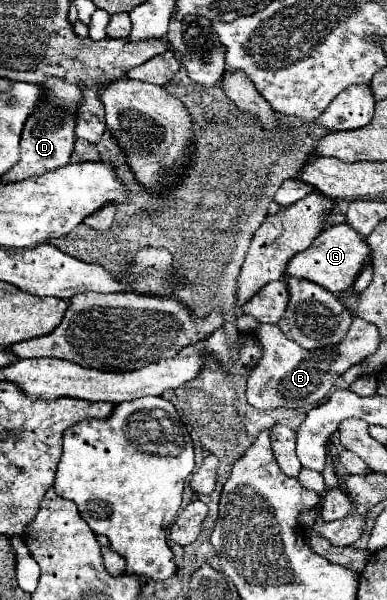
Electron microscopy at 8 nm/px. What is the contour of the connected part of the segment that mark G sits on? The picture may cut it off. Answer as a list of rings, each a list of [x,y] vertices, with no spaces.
[[[337,224],[337,226],[325,228],[307,250],[295,254],[289,260],[285,268],[285,278],[311,280],[333,294],[341,294],[353,286],[359,270],[369,258],[371,258],[371,252],[365,240],[349,224]]]

